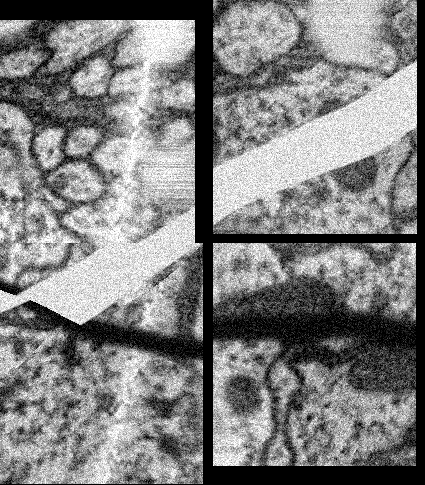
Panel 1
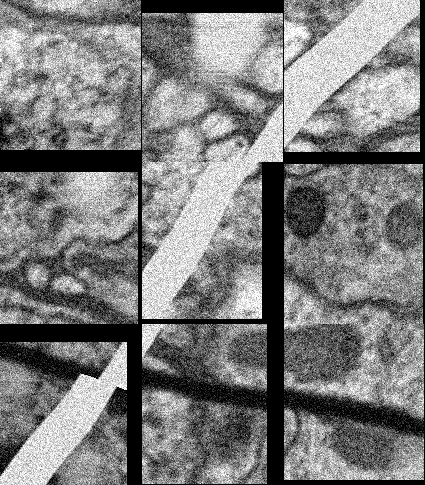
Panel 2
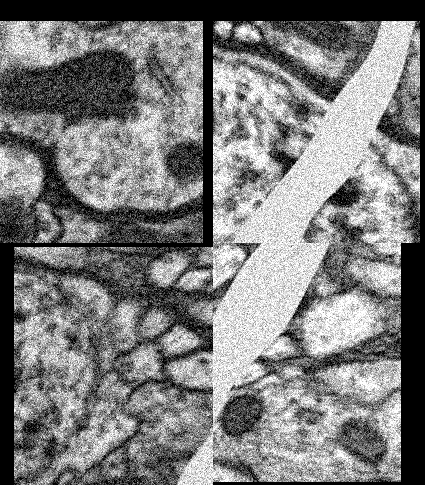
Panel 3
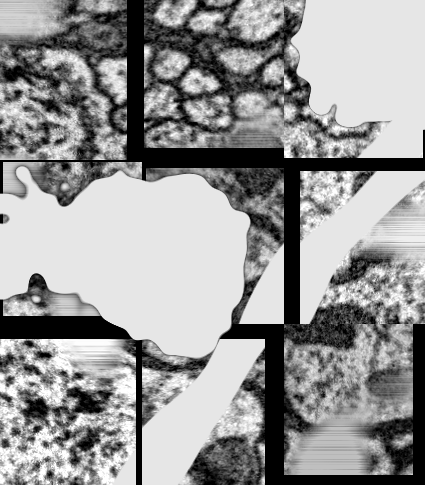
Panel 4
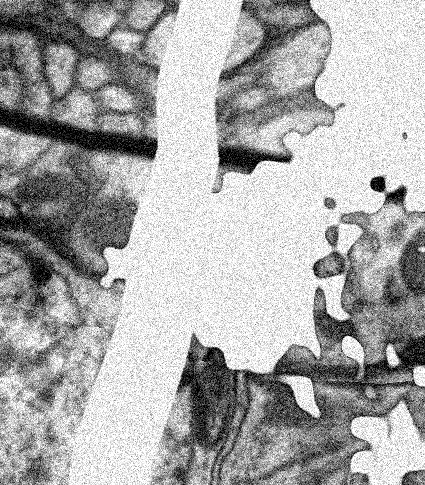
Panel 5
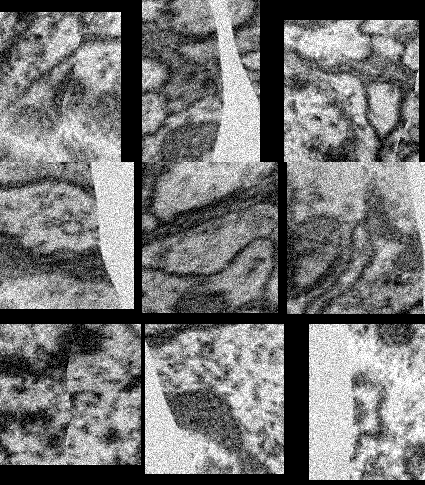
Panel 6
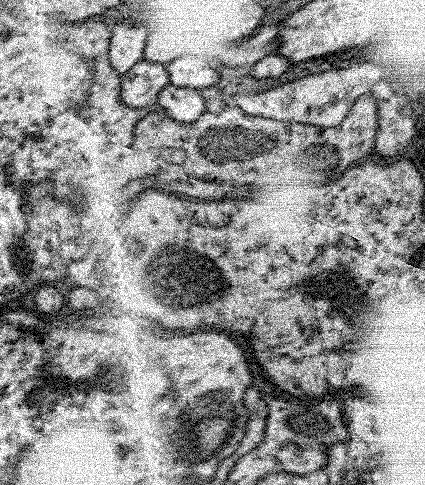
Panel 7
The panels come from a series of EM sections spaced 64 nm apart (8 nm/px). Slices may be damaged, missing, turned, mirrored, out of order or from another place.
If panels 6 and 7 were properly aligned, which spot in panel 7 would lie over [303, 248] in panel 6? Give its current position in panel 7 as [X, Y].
[200, 419]

